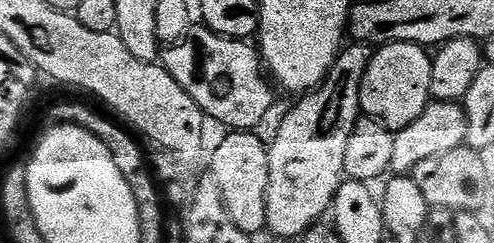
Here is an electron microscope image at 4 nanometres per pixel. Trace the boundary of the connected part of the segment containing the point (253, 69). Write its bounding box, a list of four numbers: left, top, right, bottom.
[162,26,273,130]

